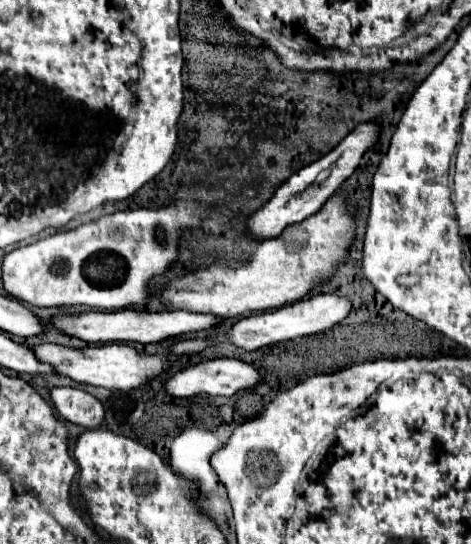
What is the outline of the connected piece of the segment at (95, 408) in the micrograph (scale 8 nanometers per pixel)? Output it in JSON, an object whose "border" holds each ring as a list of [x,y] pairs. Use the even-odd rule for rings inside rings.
{"border":[[[52,388],[50,394],[64,420],[88,430],[104,422],[104,406],[92,394],[76,388]]]}

